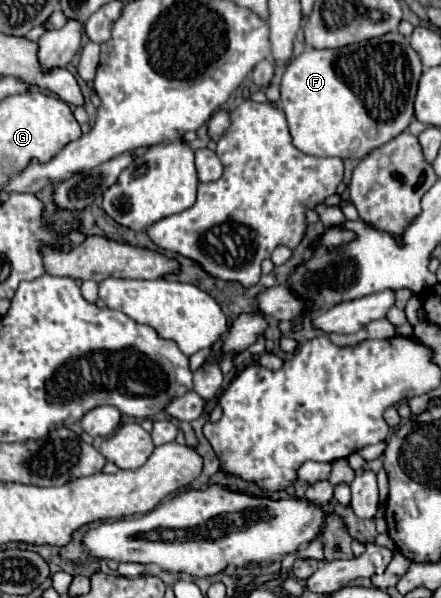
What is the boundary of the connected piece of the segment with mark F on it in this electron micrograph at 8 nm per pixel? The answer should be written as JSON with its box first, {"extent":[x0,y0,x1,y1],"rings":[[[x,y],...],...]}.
{"extent":[279,30,421,158],"rings":[[[397,30],[385,36],[349,44],[337,50],[307,48],[295,56],[281,80],[279,106],[287,116],[293,144],[311,156],[337,156],[337,158],[365,158],[373,148],[387,144],[399,136],[413,118],[413,100],[417,94],[417,82],[421,78],[421,60],[411,48],[409,40]]]}

